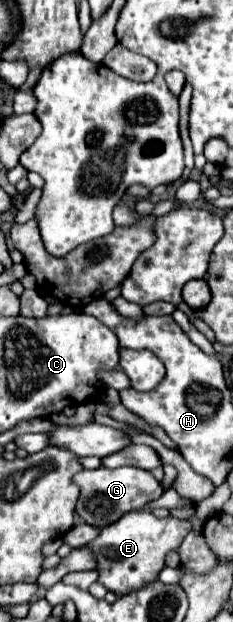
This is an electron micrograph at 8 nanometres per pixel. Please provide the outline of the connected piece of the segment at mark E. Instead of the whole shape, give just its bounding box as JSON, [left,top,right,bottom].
[89,510,191,596]

